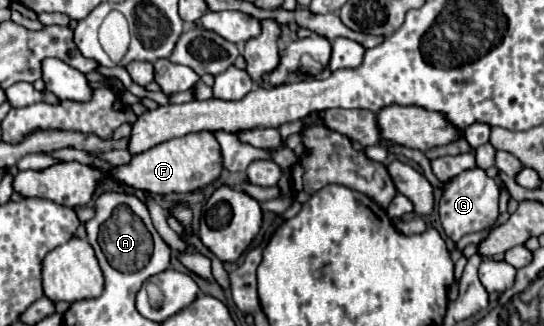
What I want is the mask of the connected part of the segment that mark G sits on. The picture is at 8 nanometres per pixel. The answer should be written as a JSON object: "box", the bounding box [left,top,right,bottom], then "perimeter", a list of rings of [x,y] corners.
{"box":[438,167,500,241],"perimeter":[[[474,167],[470,171],[462,171],[454,179],[446,181],[442,185],[442,197],[438,203],[438,215],[440,223],[444,227],[444,233],[452,241],[460,241],[468,233],[480,233],[484,229],[490,229],[498,221],[498,195],[500,187],[494,179],[486,175],[484,169]]]}

